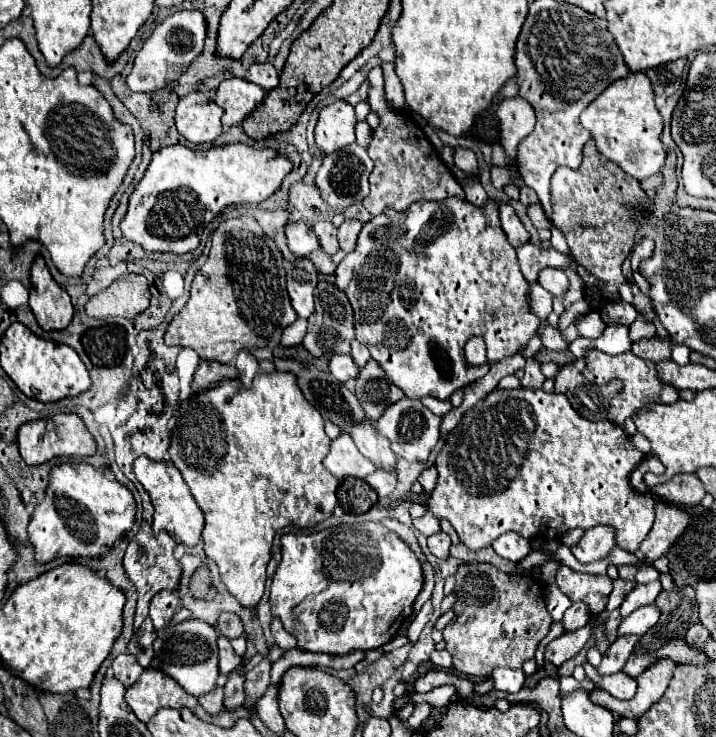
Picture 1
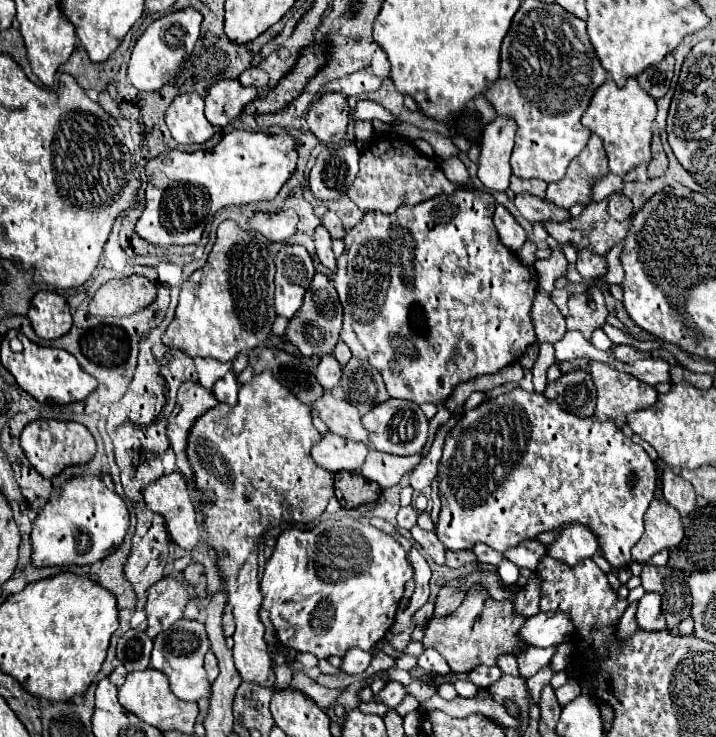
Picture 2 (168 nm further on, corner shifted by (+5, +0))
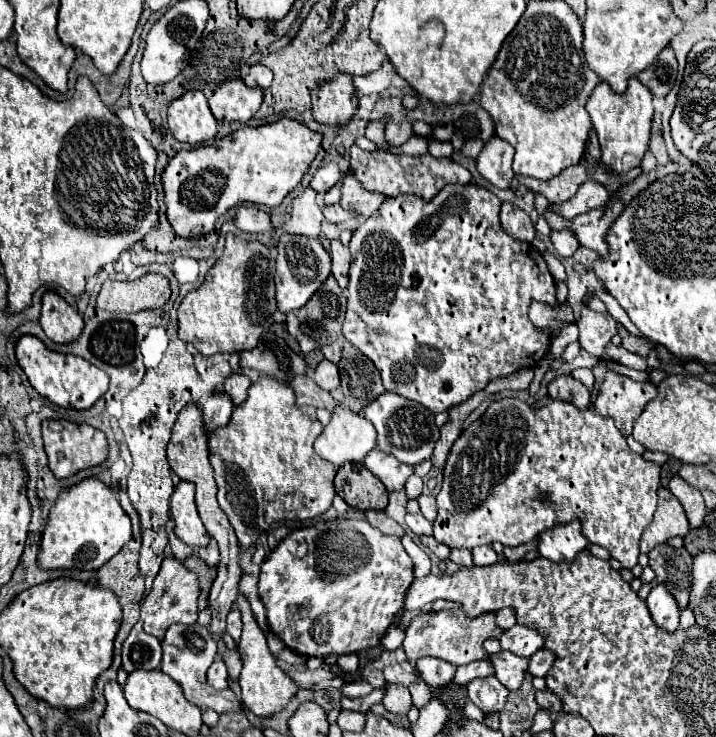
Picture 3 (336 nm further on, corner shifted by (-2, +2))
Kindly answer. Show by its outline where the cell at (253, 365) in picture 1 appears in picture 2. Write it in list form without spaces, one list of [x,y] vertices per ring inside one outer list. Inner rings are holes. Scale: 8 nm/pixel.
[[[230,370],[224,378],[220,378],[216,384],[214,384],[214,394],[220,402],[226,402],[226,404],[236,404],[238,402],[238,390],[240,390],[240,384],[238,384],[238,374],[234,370]]]

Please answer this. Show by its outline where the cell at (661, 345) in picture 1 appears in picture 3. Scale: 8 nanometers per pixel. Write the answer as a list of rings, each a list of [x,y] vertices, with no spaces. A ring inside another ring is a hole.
[[[609,342],[609,344],[605,346],[605,354],[607,354],[613,362],[617,362],[617,364],[629,366],[629,368],[633,368],[633,370],[647,370],[647,360],[641,358],[641,356],[637,356],[637,354],[627,352],[623,346],[615,346],[615,344]]]

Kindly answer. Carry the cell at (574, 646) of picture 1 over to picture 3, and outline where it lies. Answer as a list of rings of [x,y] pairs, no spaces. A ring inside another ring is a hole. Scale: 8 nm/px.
[[[499,652],[499,654],[489,654],[487,658],[493,664],[495,678],[507,688],[507,690],[519,690],[519,682],[523,682],[527,674],[527,664],[529,658],[519,658],[511,652]]]

